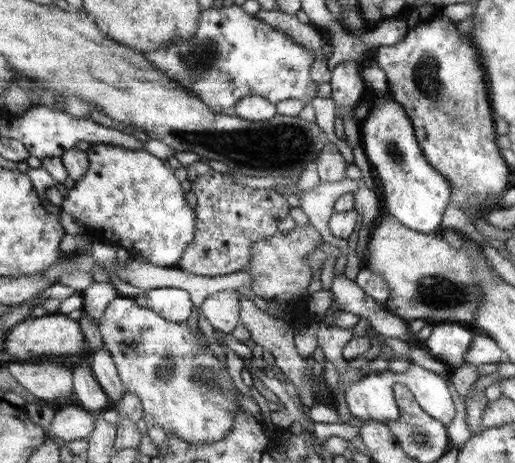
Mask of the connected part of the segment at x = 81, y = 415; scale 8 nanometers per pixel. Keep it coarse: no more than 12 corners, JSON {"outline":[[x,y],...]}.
{"outline":[[79,406],[57,408],[49,430],[65,442],[88,439],[94,418]]}

